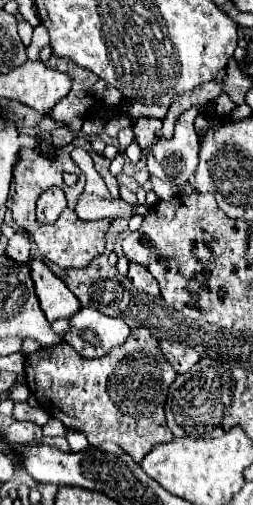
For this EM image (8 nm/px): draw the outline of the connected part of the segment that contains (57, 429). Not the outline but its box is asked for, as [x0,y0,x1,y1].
[44,418,66,436]

